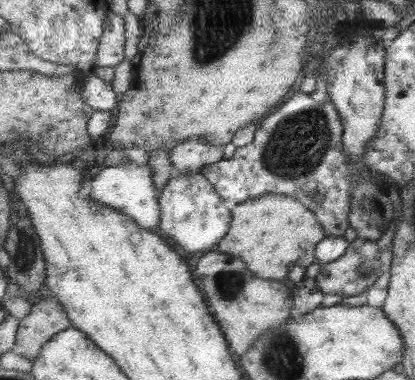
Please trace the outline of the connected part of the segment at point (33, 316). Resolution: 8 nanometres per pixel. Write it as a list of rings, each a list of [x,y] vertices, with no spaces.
[[[48,297],[33,305],[29,316],[20,321],[16,344],[22,348],[21,356],[33,361],[59,332],[73,327],[66,308],[57,297]]]

